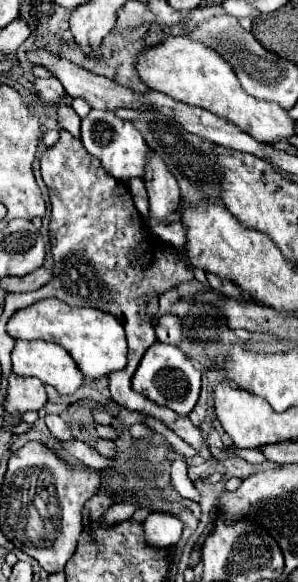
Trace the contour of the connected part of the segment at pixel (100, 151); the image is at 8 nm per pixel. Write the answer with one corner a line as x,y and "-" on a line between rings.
91,110
81,122
81,142
85,150
101,160
101,166
119,182
127,182
129,178
145,178
145,162
149,162
149,146
143,140
141,132
133,128
129,120
117,118
113,112

